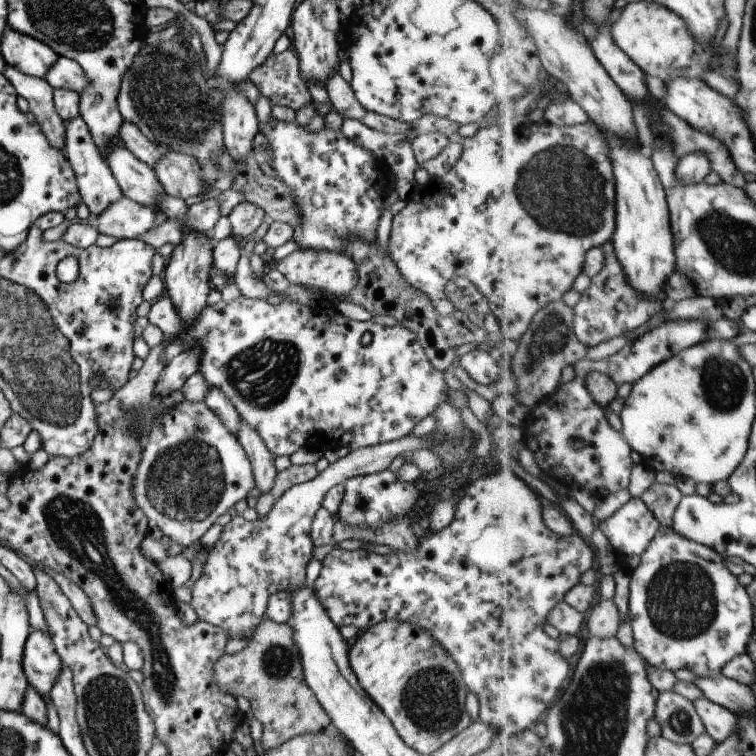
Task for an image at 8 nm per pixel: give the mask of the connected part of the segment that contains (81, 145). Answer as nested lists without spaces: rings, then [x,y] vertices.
[[[80,116],[70,120],[65,124],[65,158],[69,161],[73,172],[81,202],[83,202],[90,213],[94,216],[99,216],[109,208],[114,202],[123,198],[124,194],[118,185],[118,182],[111,174],[110,168],[107,166],[107,160],[104,154],[97,148],[93,137],[90,135],[90,130],[86,127],[84,120]]]

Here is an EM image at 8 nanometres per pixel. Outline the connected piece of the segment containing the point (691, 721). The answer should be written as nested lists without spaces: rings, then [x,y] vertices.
[[[675,690],[661,694],[655,718],[662,726],[663,736],[682,745],[692,745],[708,732],[694,701]]]

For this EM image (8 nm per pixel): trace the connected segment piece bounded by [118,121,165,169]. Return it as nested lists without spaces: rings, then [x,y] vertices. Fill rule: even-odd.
[[[123,122],[119,129],[118,139],[123,141],[123,146],[127,150],[130,150],[134,156],[152,169],[165,154],[157,143],[150,142],[139,128],[130,122]]]

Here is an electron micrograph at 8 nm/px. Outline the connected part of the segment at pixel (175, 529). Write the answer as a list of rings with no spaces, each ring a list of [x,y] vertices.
[[[184,400],[165,411],[146,436],[145,448],[134,480],[136,505],[145,513],[149,529],[158,527],[172,543],[190,547],[215,524],[220,515],[233,513],[233,507],[256,485],[252,464],[237,437],[203,401]]]

